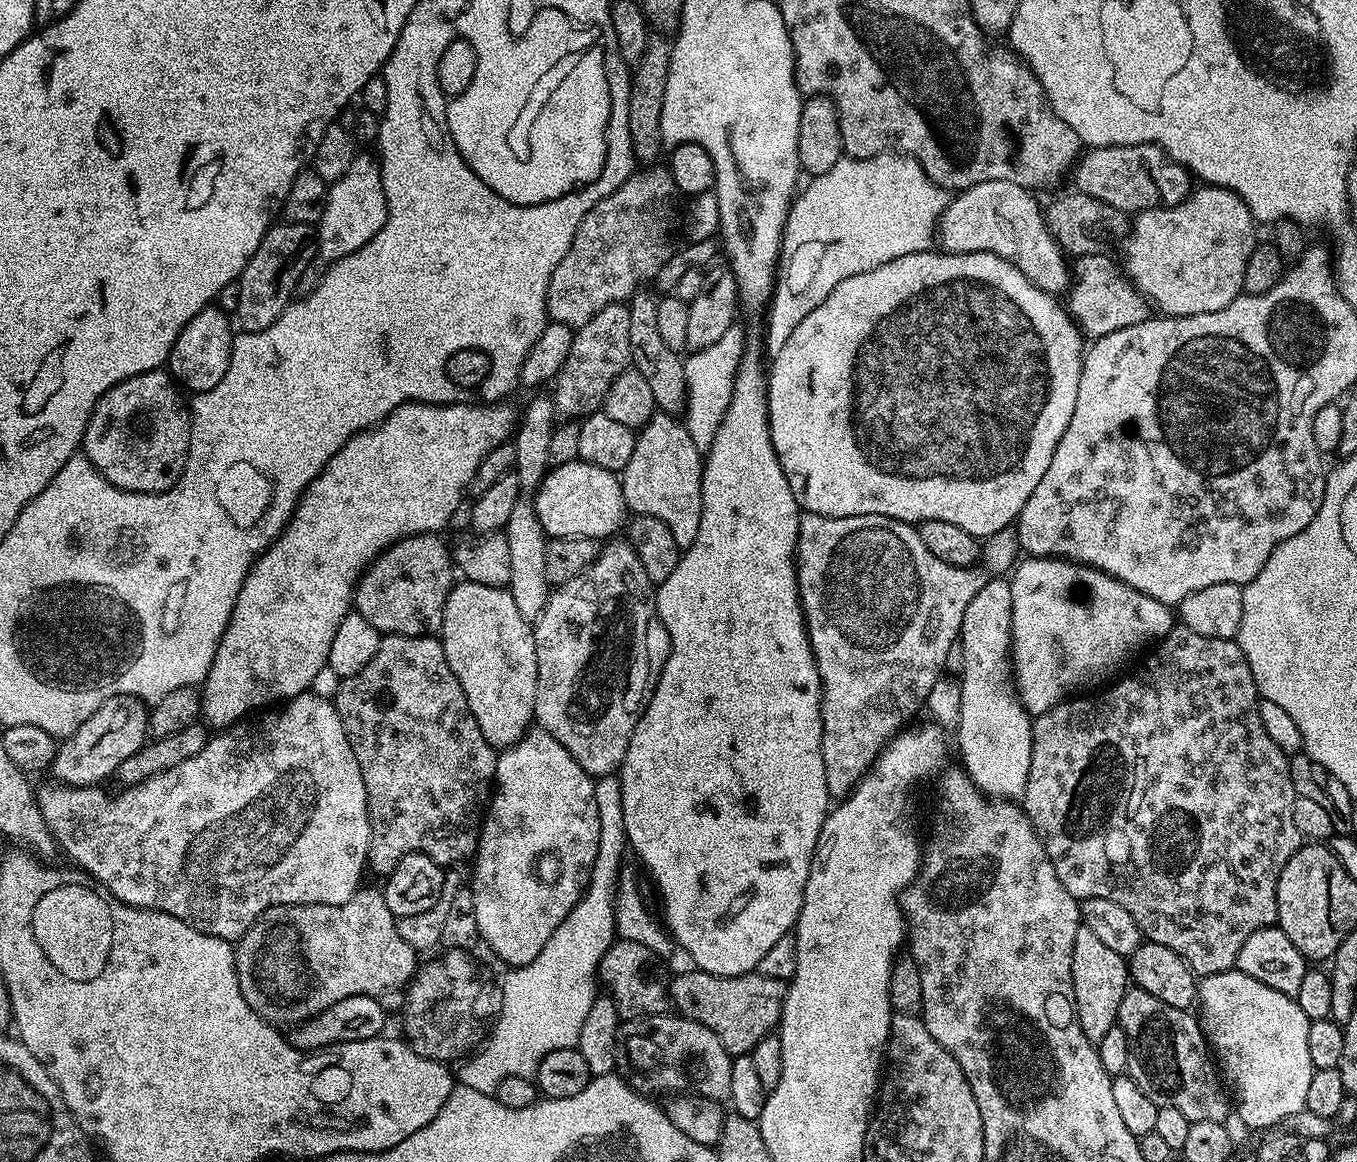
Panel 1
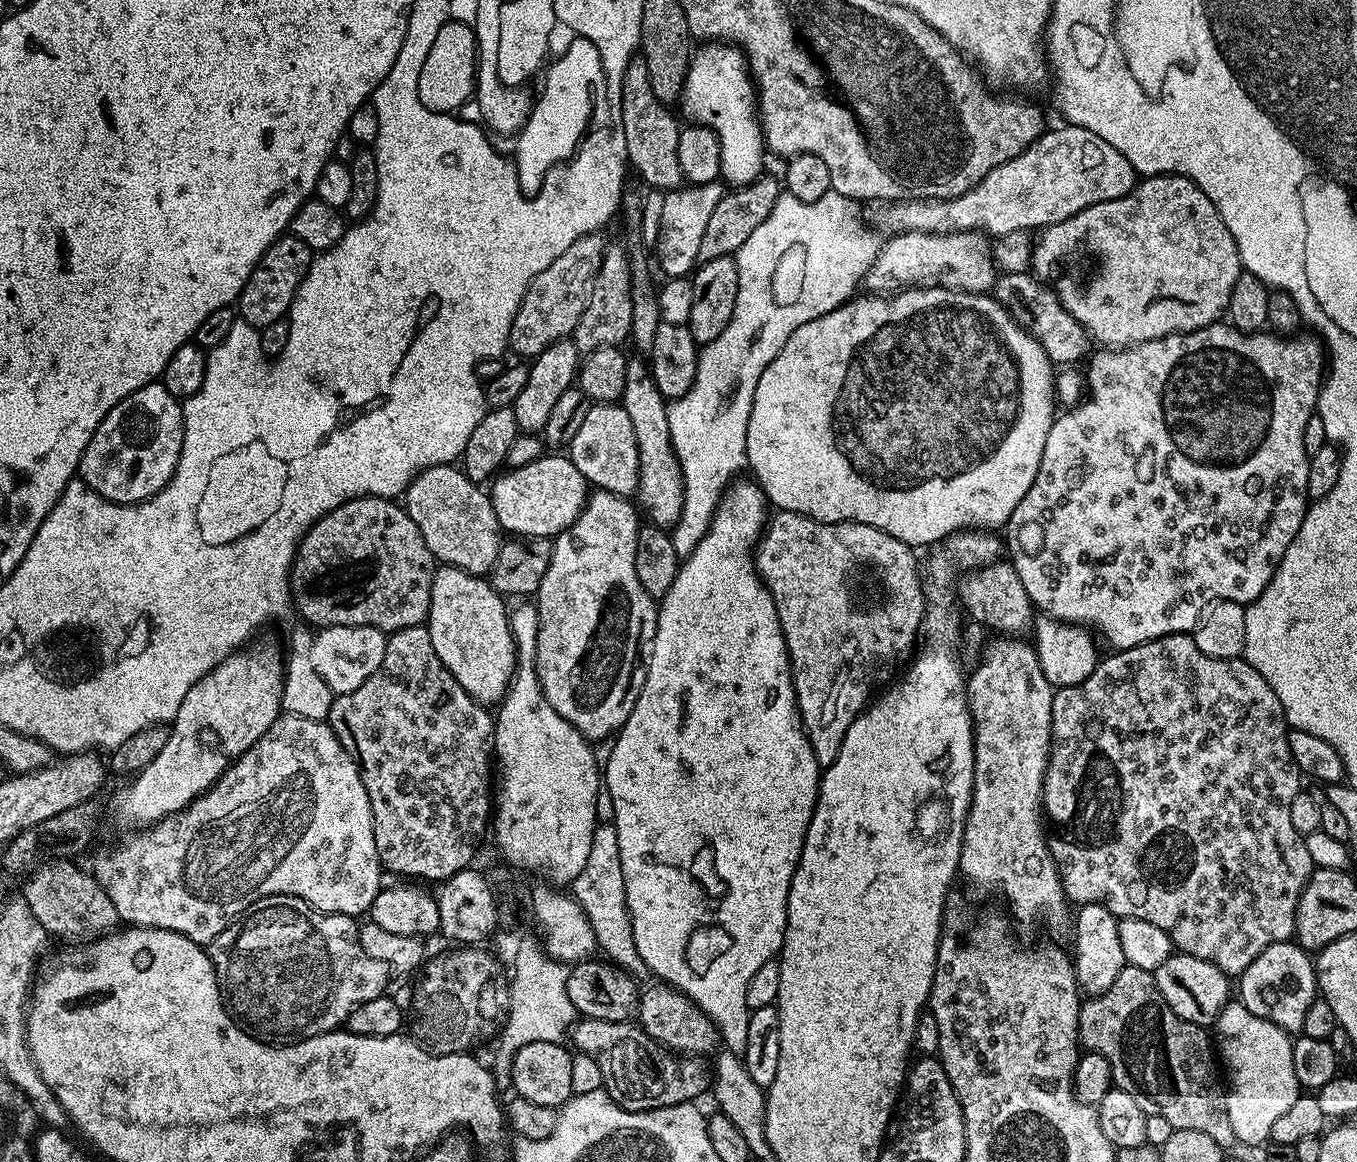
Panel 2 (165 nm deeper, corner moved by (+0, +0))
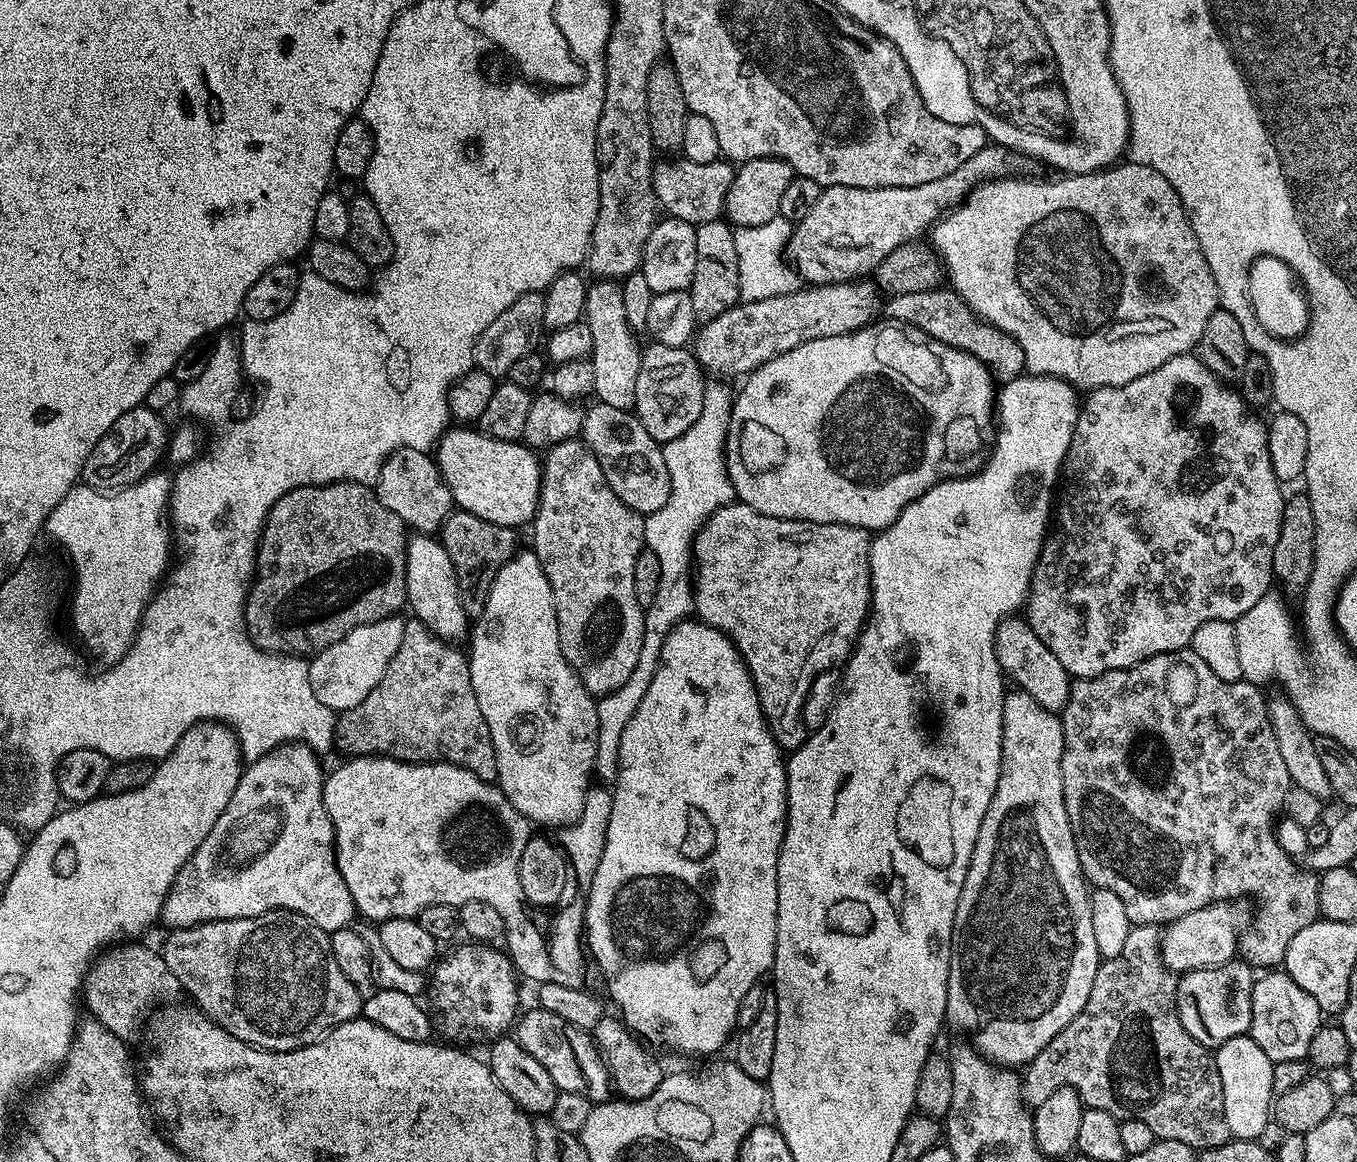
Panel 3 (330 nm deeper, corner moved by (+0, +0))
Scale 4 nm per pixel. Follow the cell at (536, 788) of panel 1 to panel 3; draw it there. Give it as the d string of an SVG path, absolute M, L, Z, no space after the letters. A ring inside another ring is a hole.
M526 552L513 559L507 567L497 576L497 580L486 594L479 613L480 621L475 621L472 632L472 652L468 656L468 669L470 670L470 682L474 686L474 698L478 698L478 707L482 710L482 718L486 718L486 726L492 735L492 745L496 755L496 775L498 787L514 806L533 825L560 824L559 826L571 826L582 818L586 794L594 780L596 766L596 743L598 742L598 714L596 713L597 701L589 696L581 686L581 682L575 676L575 672L565 662L564 655L558 642L558 618L554 610L554 598L550 590L550 582L545 578L542 566L538 562L535 553Z

